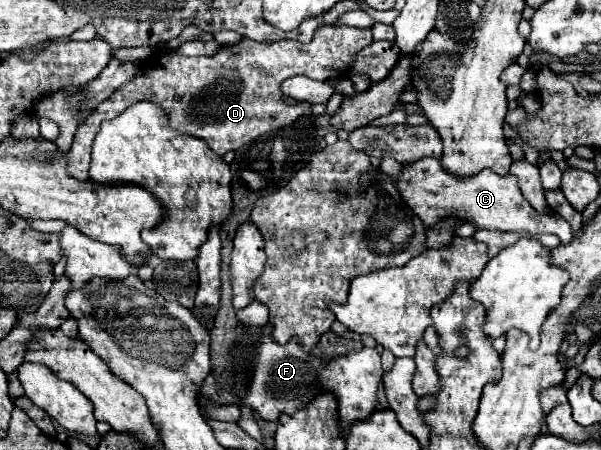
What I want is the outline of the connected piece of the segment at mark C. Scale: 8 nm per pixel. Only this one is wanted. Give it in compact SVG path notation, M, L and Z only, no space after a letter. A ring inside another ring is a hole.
M422 158L418 162L410 162L402 166L394 184L402 196L402 200L422 218L424 226L434 226L436 222L458 216L460 220L472 222L478 228L500 230L500 232L530 232L530 234L556 234L564 244L570 242L572 230L570 224L560 214L538 214L532 206L522 198L518 190L518 182L512 174L500 176L492 170L482 170L470 178L456 178L442 170L440 162L434 158Z

